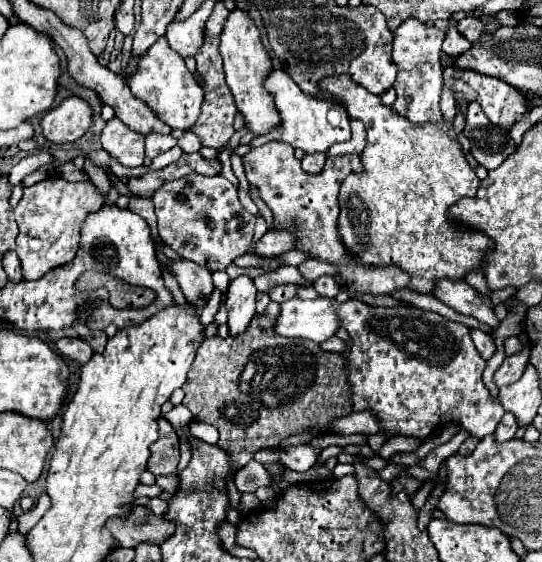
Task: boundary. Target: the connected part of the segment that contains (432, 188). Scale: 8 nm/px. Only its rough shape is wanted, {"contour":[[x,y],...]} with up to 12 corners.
{"contour":[[324,78],[368,146],[340,188],[340,240],[432,294],[494,242],[448,214],[476,196],[454,124],[412,124]]}

